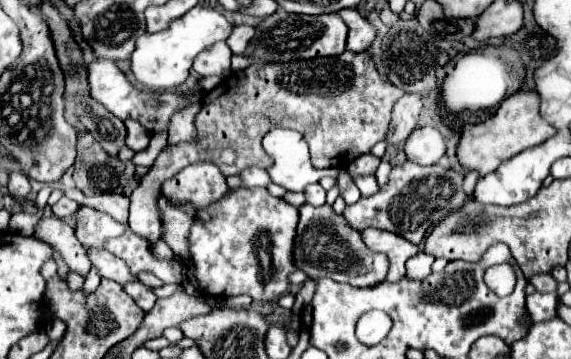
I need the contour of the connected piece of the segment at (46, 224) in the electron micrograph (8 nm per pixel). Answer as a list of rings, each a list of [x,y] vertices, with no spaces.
[[[41,218],[41,222],[35,226],[35,234],[43,242],[51,244],[63,256],[63,260],[67,262],[67,266],[73,272],[87,278],[87,274],[91,270],[91,262],[89,262],[85,250],[81,250],[75,230],[67,222],[59,220],[59,218]]]

